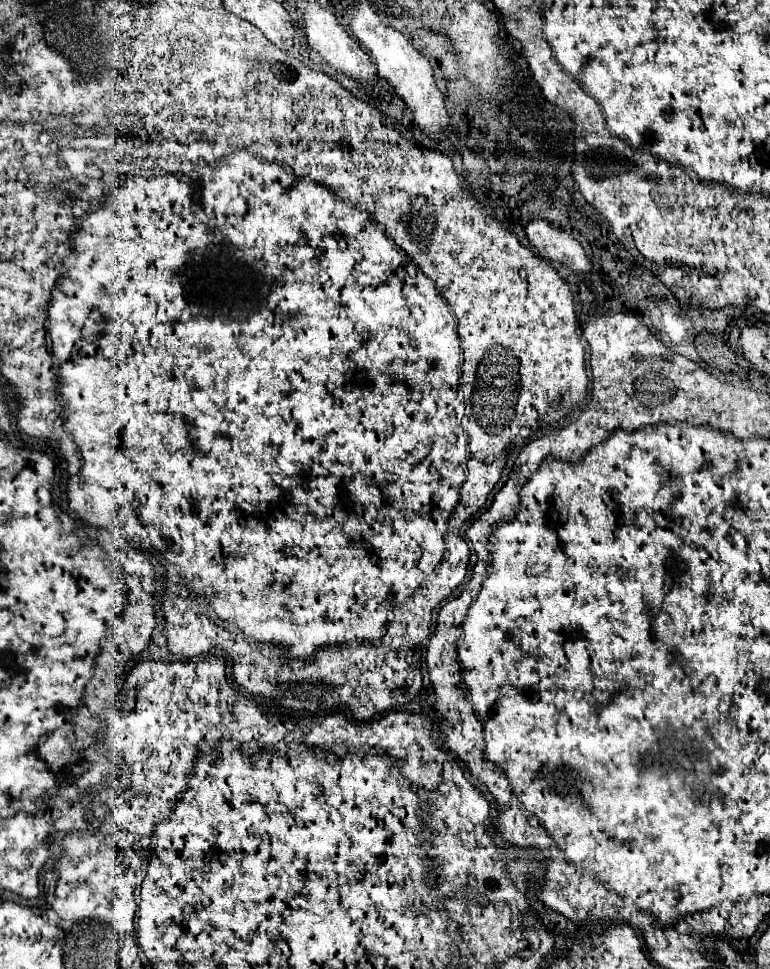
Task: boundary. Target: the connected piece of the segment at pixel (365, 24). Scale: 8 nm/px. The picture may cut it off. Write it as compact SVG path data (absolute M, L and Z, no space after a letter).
M360 1L360 7L354 5L350 15L350 31L370 51L372 61L378 69L378 77L384 77L390 85L394 85L396 93L406 101L408 107L412 107L416 125L422 127L422 131L430 139L436 139L438 133L452 129L452 119L448 117L442 93L436 89L430 63L410 45L410 41L400 31L386 25L366 1Z

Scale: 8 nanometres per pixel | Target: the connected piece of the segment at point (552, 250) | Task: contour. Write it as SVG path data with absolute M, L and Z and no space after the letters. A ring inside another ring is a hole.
M536 217L526 225L528 241L536 247L540 257L560 261L574 271L590 271L590 261L582 245L564 229L556 229L550 221Z

